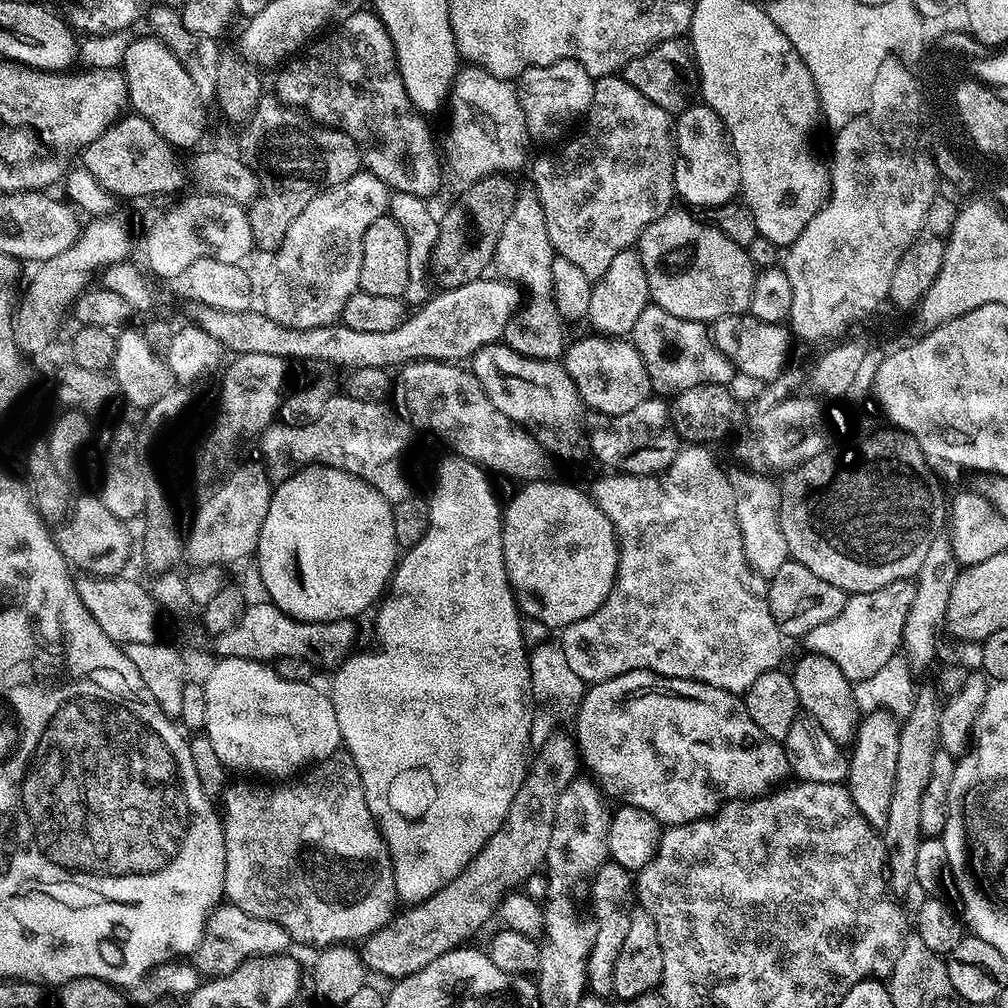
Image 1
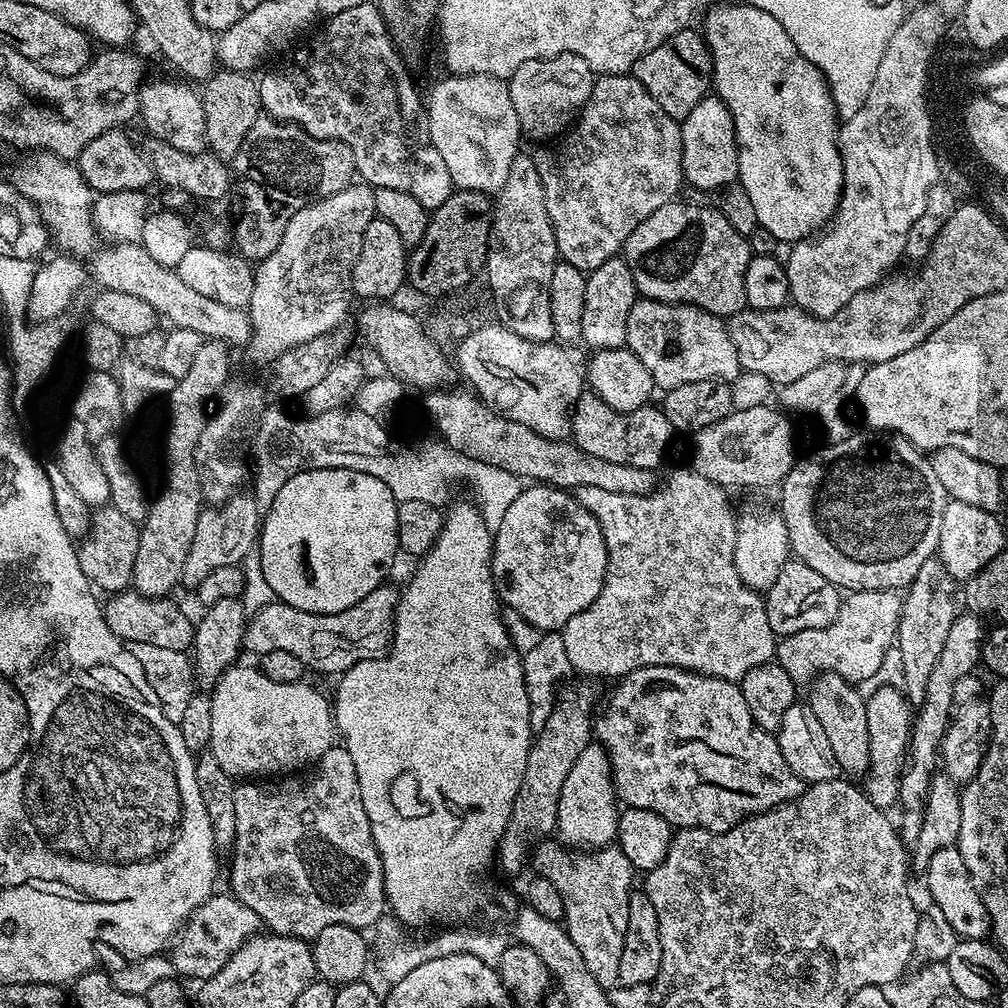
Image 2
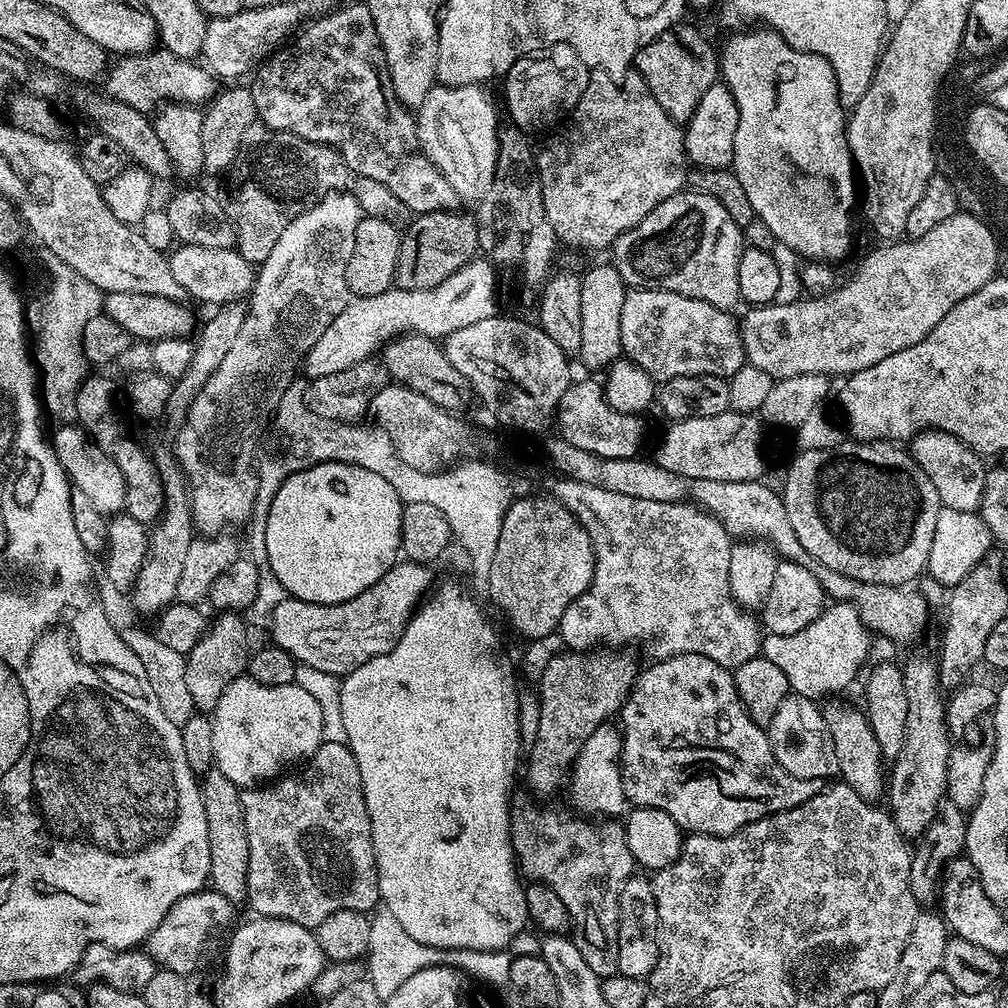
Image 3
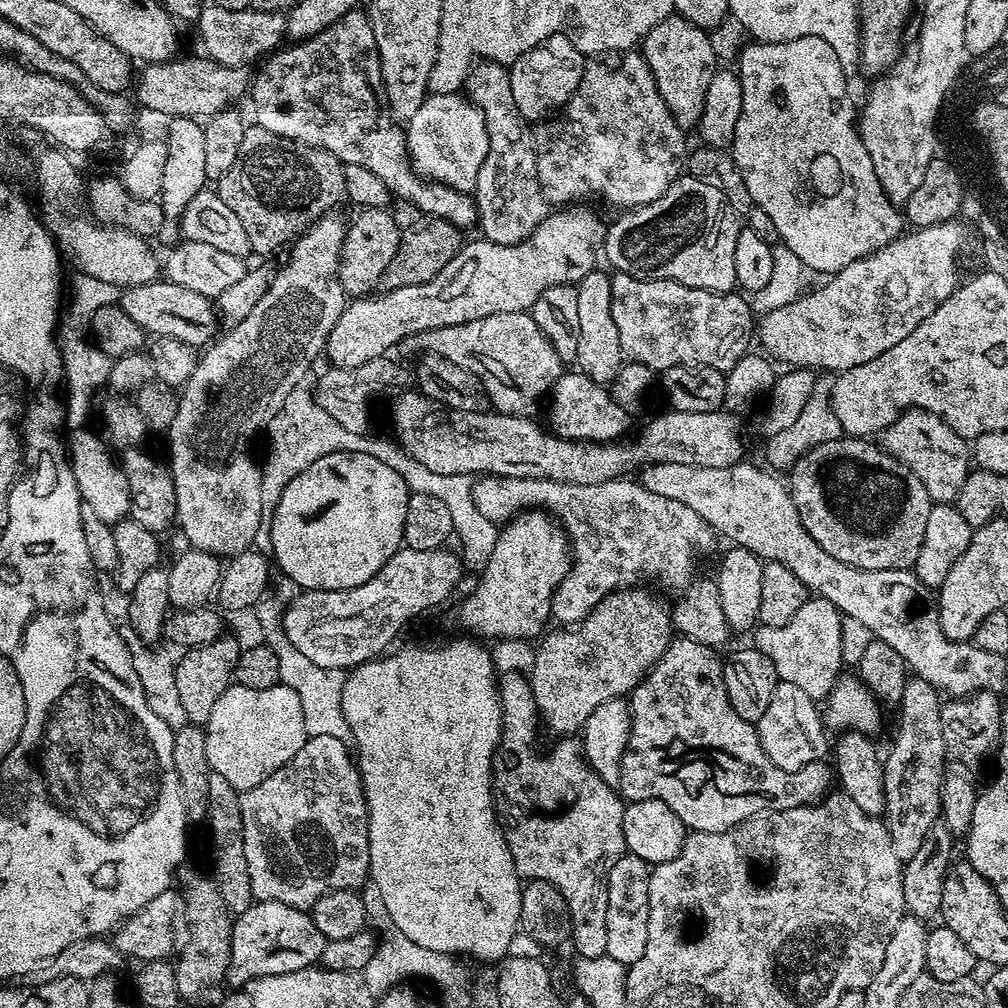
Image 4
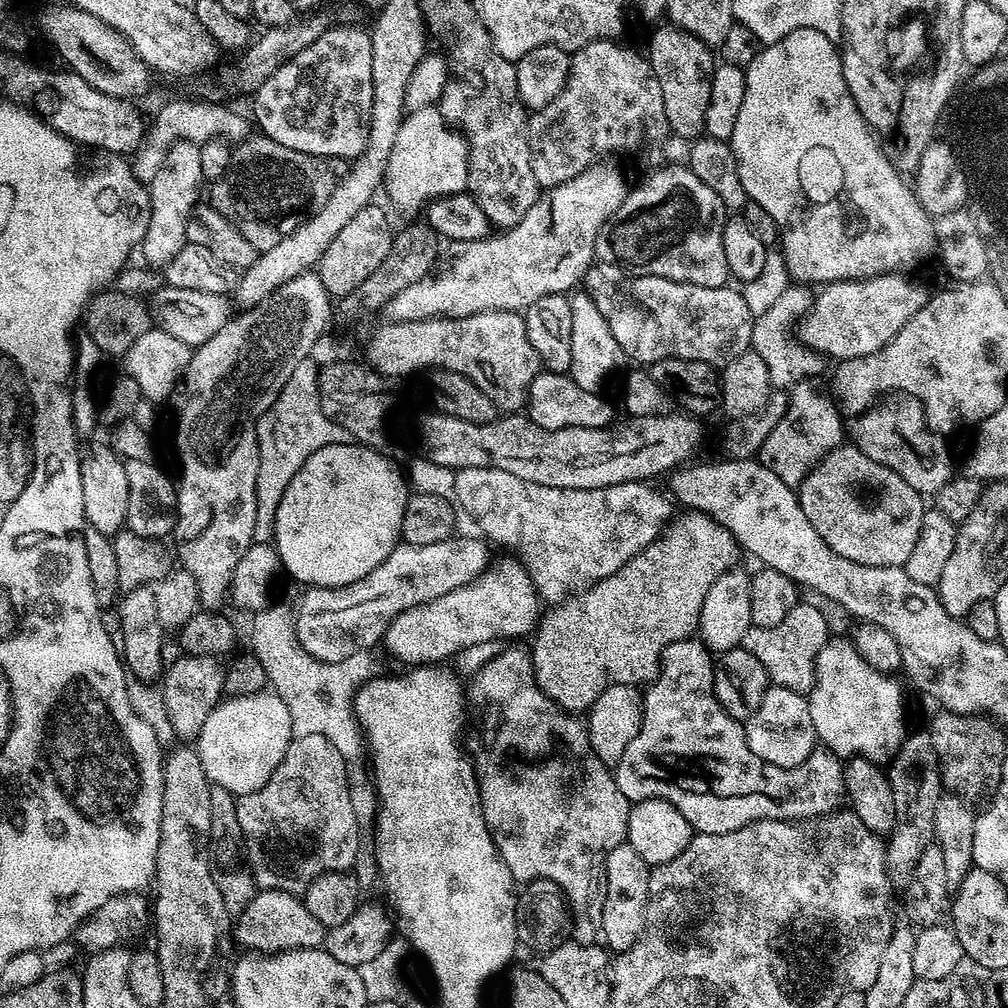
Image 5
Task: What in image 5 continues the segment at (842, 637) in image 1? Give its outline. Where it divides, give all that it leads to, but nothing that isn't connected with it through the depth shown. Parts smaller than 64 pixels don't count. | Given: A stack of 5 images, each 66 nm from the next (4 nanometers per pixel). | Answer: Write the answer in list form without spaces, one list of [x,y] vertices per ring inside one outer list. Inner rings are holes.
[[[798,602],[790,614],[778,622],[778,626],[752,626],[745,634],[742,646],[754,654],[762,666],[766,666],[766,674],[775,687],[807,694],[812,691],[816,681],[816,659],[829,640],[827,618],[814,605]]]

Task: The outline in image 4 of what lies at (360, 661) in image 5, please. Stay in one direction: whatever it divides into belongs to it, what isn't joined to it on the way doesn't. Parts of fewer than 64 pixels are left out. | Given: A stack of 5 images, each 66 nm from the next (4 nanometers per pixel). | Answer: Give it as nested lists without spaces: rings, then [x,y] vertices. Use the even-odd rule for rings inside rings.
[[[283,632],[280,636],[267,636],[266,643],[278,656],[280,663],[280,683],[285,684],[294,694],[298,694],[298,702],[302,702],[302,714],[306,722],[309,736],[330,734],[330,738],[351,741],[352,731],[342,714],[342,686],[346,675],[343,668],[323,668],[318,662],[310,662],[306,654],[298,654],[294,646]]]

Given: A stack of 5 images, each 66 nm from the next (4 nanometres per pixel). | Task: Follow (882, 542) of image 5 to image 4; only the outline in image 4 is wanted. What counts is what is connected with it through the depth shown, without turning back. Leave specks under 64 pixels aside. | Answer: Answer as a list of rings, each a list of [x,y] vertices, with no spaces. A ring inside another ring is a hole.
[[[859,439],[822,442],[798,458],[790,473],[790,491],[798,518],[802,518],[802,526],[806,526],[810,538],[814,538],[830,558],[838,558],[838,562],[862,570],[911,569],[922,550],[933,501],[930,494],[926,494],[926,486],[922,486],[920,479],[902,466],[902,462],[884,451],[879,443]]]

